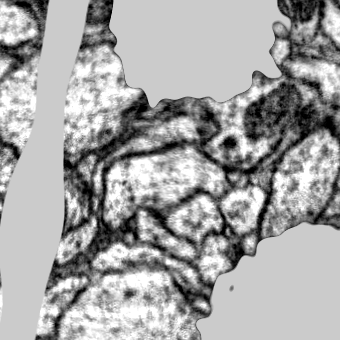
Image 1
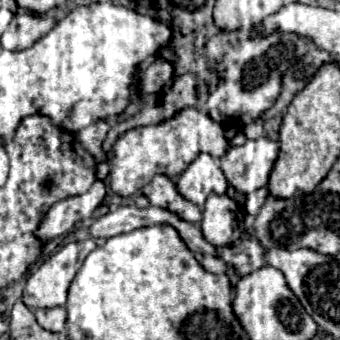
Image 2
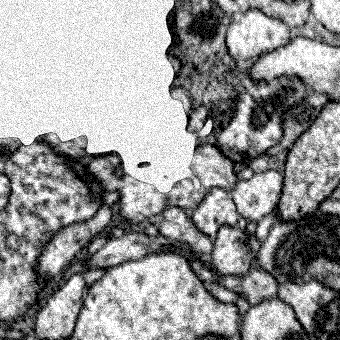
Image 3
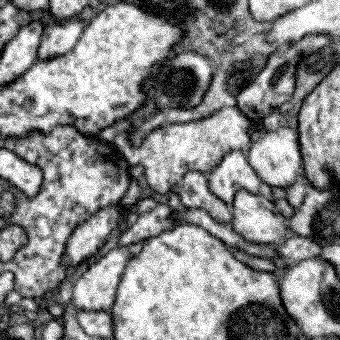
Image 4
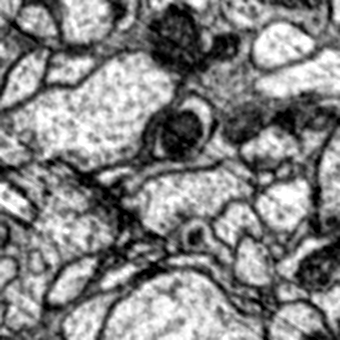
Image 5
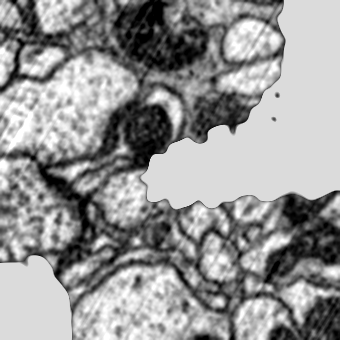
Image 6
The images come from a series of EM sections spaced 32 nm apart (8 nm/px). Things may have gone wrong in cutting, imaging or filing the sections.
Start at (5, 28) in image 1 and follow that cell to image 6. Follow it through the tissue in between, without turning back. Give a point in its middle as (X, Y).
(58, 8)

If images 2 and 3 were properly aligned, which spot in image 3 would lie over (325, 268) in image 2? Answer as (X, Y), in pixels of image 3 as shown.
(335, 309)

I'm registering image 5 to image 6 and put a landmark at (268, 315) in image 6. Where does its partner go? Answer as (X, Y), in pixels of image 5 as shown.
(303, 318)

